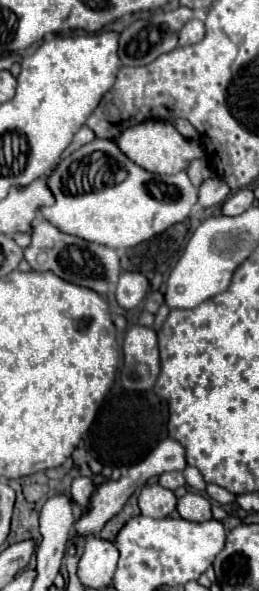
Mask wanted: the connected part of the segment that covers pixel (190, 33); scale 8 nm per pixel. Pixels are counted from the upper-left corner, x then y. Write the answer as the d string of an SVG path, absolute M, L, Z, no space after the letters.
M188 20L180 30L178 44L180 46L196 44L196 42L200 42L200 38L204 38L204 24L200 20Z

